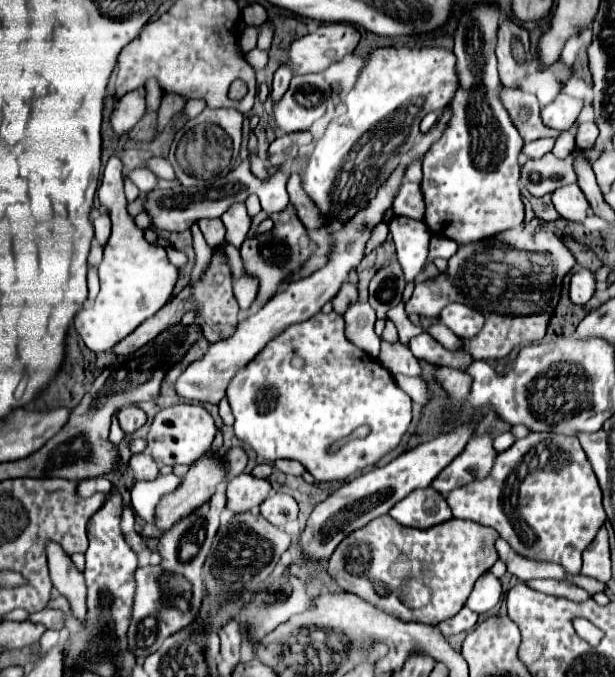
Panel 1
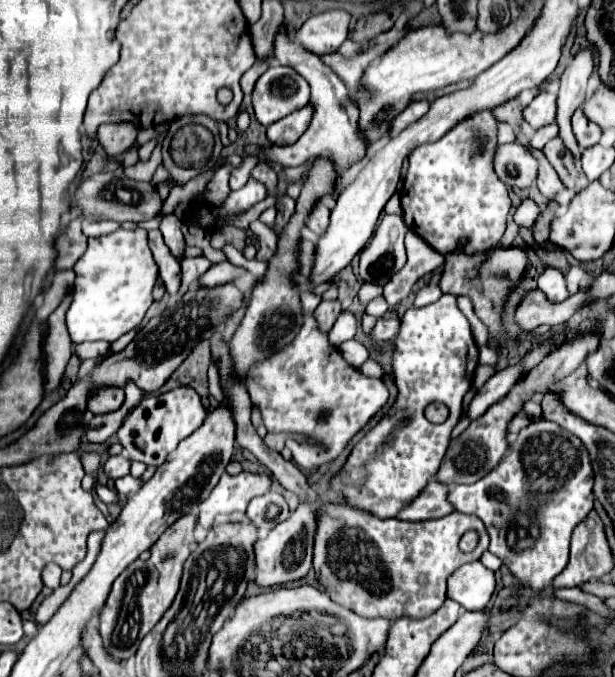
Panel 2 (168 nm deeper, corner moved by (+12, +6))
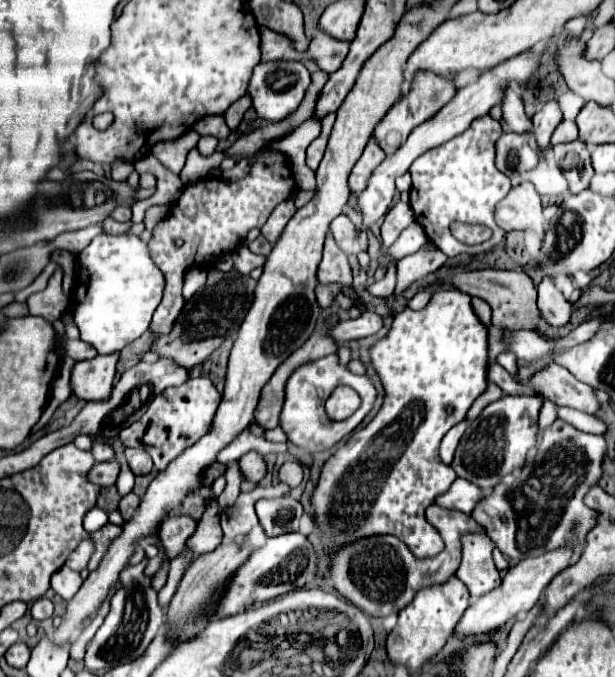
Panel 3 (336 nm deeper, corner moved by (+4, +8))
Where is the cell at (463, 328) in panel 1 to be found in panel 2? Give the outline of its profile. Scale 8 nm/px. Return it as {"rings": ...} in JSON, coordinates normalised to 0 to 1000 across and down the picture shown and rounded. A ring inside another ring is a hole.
{"rings":[[[719,434],[719,440],[689,455],[667,455],[650,473],[650,502],[644,502],[641,514],[641,552],[647,570],[647,591],[634,603],[634,609],[615,623],[572,665],[563,688],[553,700],[537,712],[543,724],[556,724],[569,747],[592,750],[618,765],[641,765],[650,750],[670,742],[680,727],[696,715],[696,709],[709,700],[722,668],[735,650],[735,632],[745,626],[751,612],[751,591],[761,573],[767,570],[771,547],[777,541],[777,514],[764,487],[761,470],[741,449],[741,437]],[[699,594],[722,594],[732,603],[732,614],[722,626],[699,626],[689,614],[689,603]]]}

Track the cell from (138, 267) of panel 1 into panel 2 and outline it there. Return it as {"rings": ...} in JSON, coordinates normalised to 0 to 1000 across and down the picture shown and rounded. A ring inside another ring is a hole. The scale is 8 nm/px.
{"rings":[[[193,337],[182,346],[146,352],[143,369],[120,390],[120,402],[120,443],[107,461],[107,479],[120,508],[146,502],[185,505],[208,487],[221,484],[250,446],[247,431],[257,414],[257,396],[241,366],[236,338]]]}

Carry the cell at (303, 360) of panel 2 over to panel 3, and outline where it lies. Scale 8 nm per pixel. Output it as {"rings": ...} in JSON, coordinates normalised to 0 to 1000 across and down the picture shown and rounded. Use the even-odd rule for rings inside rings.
{"rings":[[[540,523],[540,526],[520,529],[514,535],[501,535],[501,538],[478,547],[478,552],[472,555],[472,561],[465,567],[465,594],[462,594],[462,603],[459,603],[459,612],[455,612],[455,629],[462,632],[462,638],[465,638],[465,644],[475,656],[494,662],[504,671],[524,668],[524,665],[540,662],[563,641],[569,641],[592,620],[592,614],[605,606],[608,591],[611,591],[611,573],[598,561],[598,555],[572,552],[569,547],[563,547],[563,541],[556,541],[550,535],[550,526]],[[553,567],[563,567],[563,570],[576,573],[585,582],[589,597],[569,617],[546,623],[546,620],[533,617],[527,594],[533,591],[540,576]]]}

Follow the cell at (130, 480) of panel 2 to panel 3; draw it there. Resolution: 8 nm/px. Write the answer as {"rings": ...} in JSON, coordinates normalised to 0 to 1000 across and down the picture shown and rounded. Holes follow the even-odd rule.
{"rings":[[[205,682],[195,685],[195,703],[192,703],[189,721],[195,733],[205,733],[205,730],[218,721],[218,700],[215,700],[215,694],[208,691]]]}

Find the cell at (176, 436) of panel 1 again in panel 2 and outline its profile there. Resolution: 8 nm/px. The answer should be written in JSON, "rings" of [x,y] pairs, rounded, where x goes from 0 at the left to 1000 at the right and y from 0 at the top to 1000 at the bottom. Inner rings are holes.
{"rings":[[[289,570],[267,582],[247,582],[234,594],[228,594],[218,603],[218,609],[202,620],[189,644],[202,659],[202,671],[211,679],[224,679],[241,688],[263,688],[273,671],[289,662],[293,650],[306,647],[315,635],[328,629],[332,614],[335,614],[335,606],[319,576],[306,570]]]}

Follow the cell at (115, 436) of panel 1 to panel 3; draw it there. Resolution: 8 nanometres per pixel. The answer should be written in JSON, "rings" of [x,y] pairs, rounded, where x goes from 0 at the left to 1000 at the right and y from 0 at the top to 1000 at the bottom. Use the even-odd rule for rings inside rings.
{"rings":[[[154,746],[137,764],[135,778],[143,787],[151,787],[164,781],[174,771],[174,758]]]}

